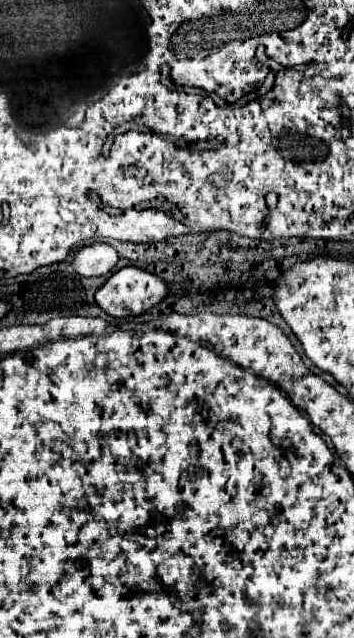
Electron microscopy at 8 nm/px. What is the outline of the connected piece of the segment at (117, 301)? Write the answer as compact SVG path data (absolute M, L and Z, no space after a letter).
M133 266L115 272L97 292L95 302L111 316L135 316L143 314L167 296L167 284Z

